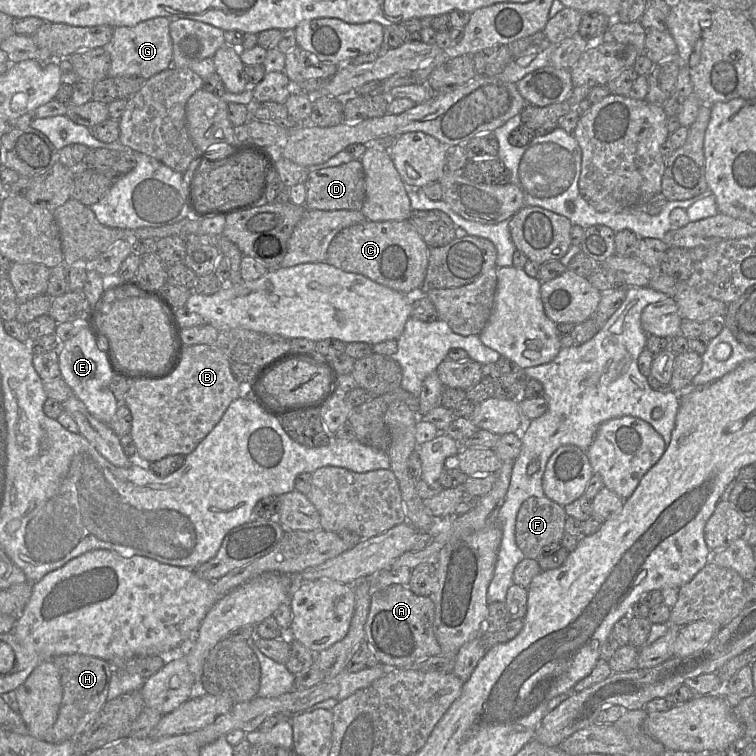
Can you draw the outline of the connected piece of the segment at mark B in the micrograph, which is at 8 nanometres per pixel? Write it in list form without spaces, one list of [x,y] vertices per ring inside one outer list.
[[[215,344],[187,346],[181,364],[172,376],[158,381],[130,382],[124,405],[131,413],[129,435],[136,446],[138,458],[152,462],[169,455],[190,454],[219,423],[229,405],[246,394],[248,396],[247,386],[245,389],[235,379],[230,363],[228,357]]]

